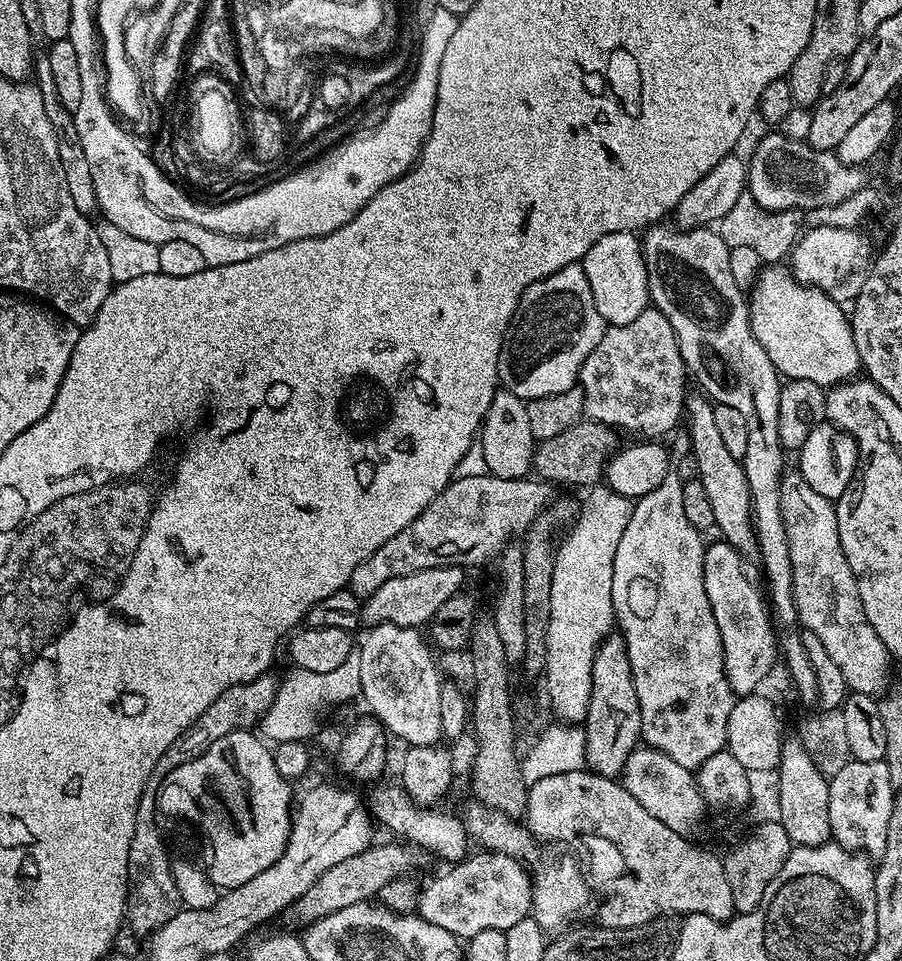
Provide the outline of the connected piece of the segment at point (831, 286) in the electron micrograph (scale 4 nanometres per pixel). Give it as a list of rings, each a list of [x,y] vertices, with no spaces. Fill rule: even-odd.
[[[834,224],[809,227],[791,248],[791,272],[802,284],[824,291],[836,301],[855,301],[862,290],[862,282],[866,282],[868,273],[872,271],[874,259],[871,242],[858,231],[852,226]]]

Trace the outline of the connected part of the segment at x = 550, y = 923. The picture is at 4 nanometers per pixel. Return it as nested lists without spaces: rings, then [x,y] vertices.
[[[469,803],[462,813],[465,830],[468,831],[469,837],[475,843],[477,840],[481,849],[506,854],[510,858],[519,860],[527,868],[532,878],[532,911],[530,913],[532,919],[538,922],[538,926],[545,934],[563,934],[569,931],[579,921],[576,919],[587,910],[592,896],[594,897],[593,889],[577,857],[552,846],[542,847],[541,841],[537,840],[523,823],[488,805]]]

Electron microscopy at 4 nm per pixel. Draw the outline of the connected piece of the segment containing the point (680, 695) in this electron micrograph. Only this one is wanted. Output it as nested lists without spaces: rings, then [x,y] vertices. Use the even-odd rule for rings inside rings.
[[[670,470],[666,478],[650,494],[639,497],[633,503],[630,522],[626,522],[626,530],[622,530],[622,539],[618,542],[618,550],[614,550],[614,586],[612,587],[612,614],[615,627],[619,635],[626,642],[626,654],[630,658],[630,670],[634,690],[638,694],[638,706],[642,714],[642,726],[640,734],[643,743],[650,748],[656,748],[672,758],[679,765],[695,770],[706,762],[714,754],[725,751],[727,742],[727,723],[730,719],[731,708],[734,703],[734,693],[730,682],[726,678],[724,669],[724,655],[722,654],[722,634],[718,634],[718,622],[714,622],[714,610],[710,610],[710,598],[706,598],[706,582],[702,562],[704,561],[704,549],[706,540],[703,540],[701,529],[690,526],[686,518],[686,509],[682,506],[682,490],[685,481],[681,480],[679,471]]]

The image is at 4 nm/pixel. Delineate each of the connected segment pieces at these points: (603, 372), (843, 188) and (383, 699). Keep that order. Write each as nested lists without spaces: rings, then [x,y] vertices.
[[[654,306],[644,308],[632,322],[624,326],[609,325],[602,341],[591,351],[580,371],[579,387],[583,390],[584,413],[587,419],[608,427],[641,432],[641,437],[656,438],[671,433],[682,420],[684,398],[688,393],[688,371],[680,352],[677,336],[669,319]]]
[[[772,130],[769,136],[764,136],[756,144],[752,152],[752,160],[747,161],[748,187],[747,195],[752,195],[752,200],[757,204],[757,209],[768,214],[788,214],[793,210],[811,210],[818,207],[830,207],[844,199],[850,198],[859,188],[865,187],[866,181],[859,167],[844,164],[836,157],[835,152],[814,150],[807,140],[786,138],[779,130]]]
[[[374,624],[367,629],[368,633],[364,636],[364,641],[359,641],[358,649],[361,656],[361,684],[360,696],[362,700],[368,703],[368,708],[373,717],[379,720],[384,725],[389,733],[392,732],[400,740],[405,740],[405,745],[417,748],[418,746],[430,746],[431,744],[440,744],[442,740],[442,723],[441,723],[441,695],[440,685],[442,683],[442,676],[436,669],[436,660],[432,657],[433,649],[430,647],[429,641],[426,639],[425,633],[420,628],[407,628],[406,626],[394,626],[393,624]]]

